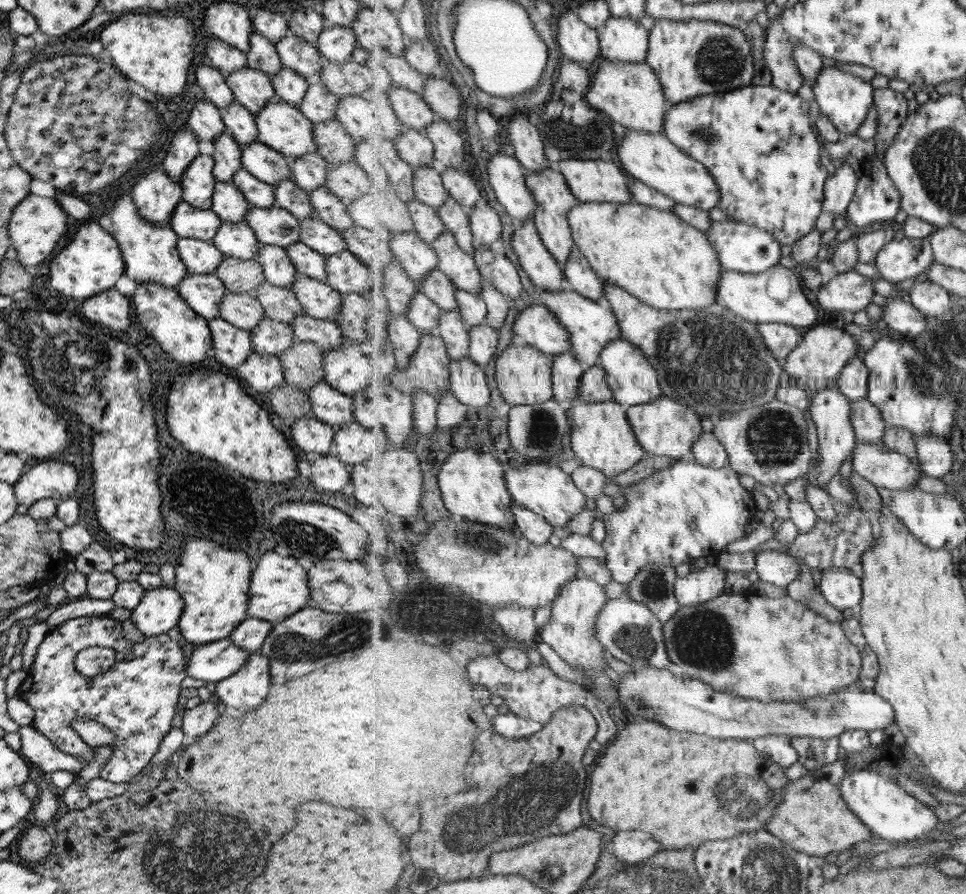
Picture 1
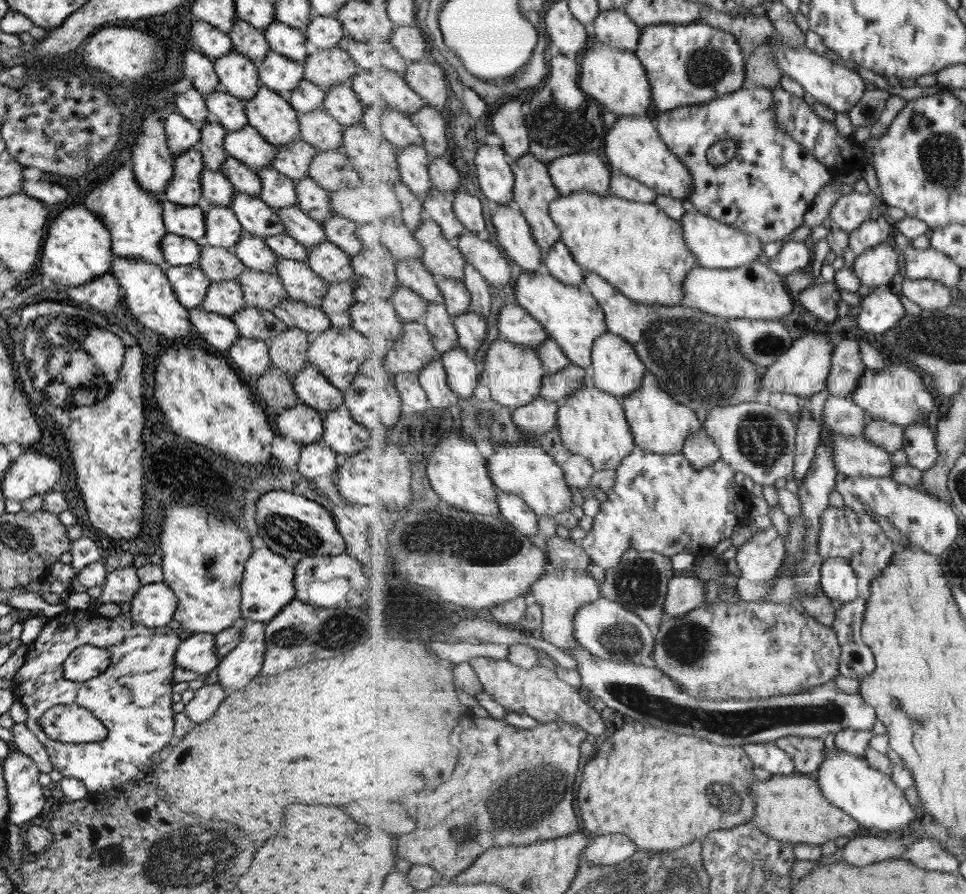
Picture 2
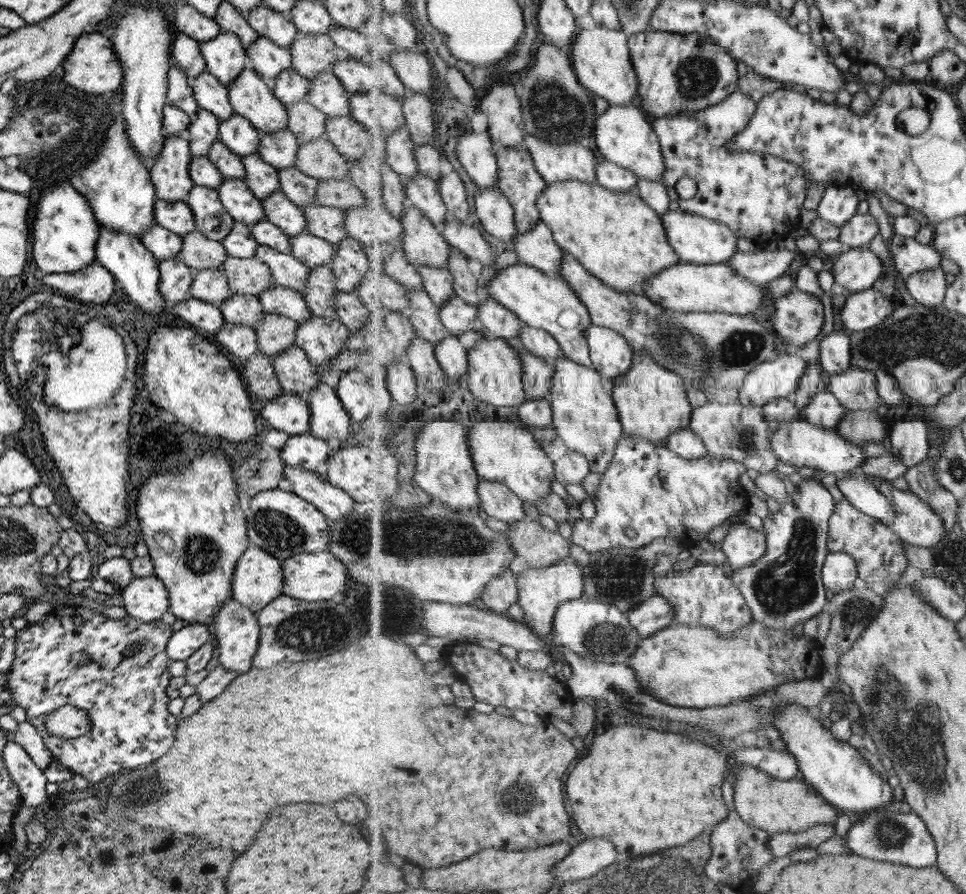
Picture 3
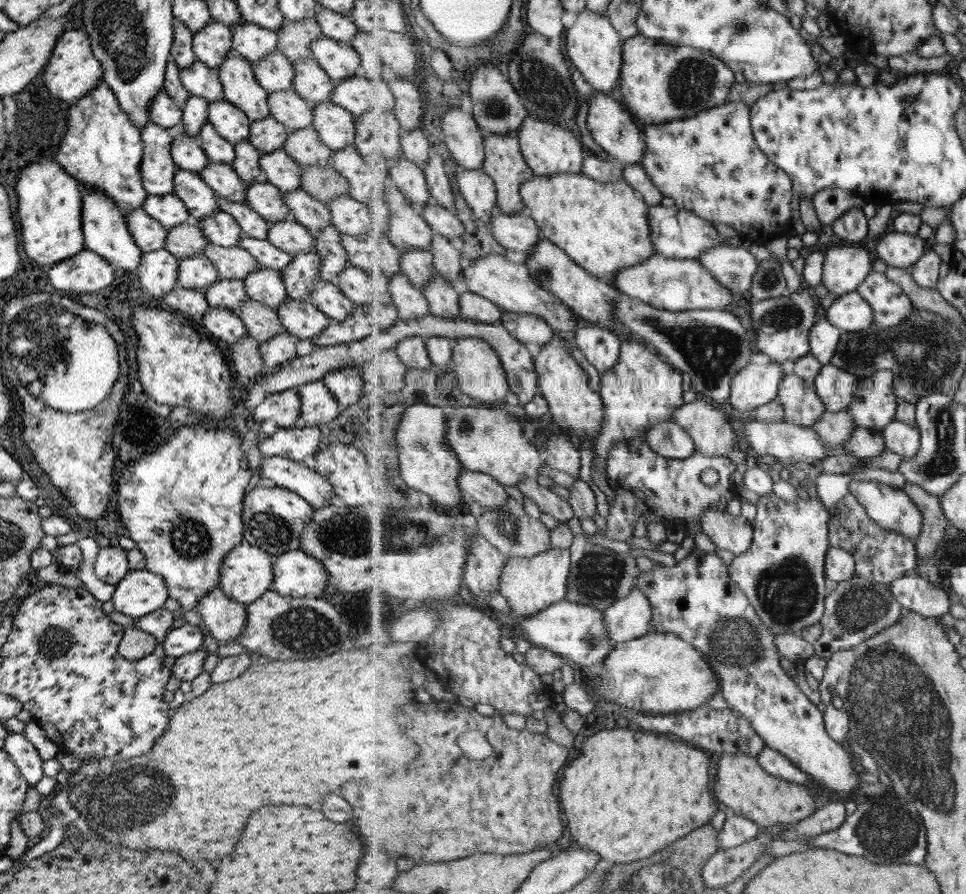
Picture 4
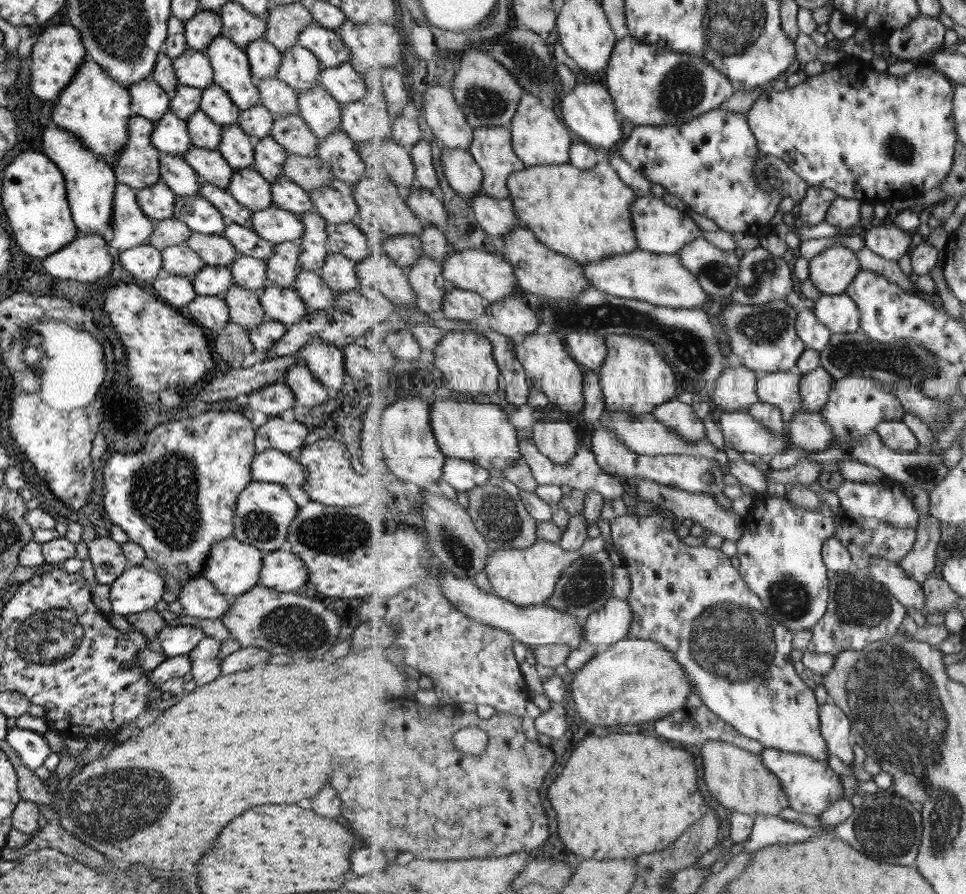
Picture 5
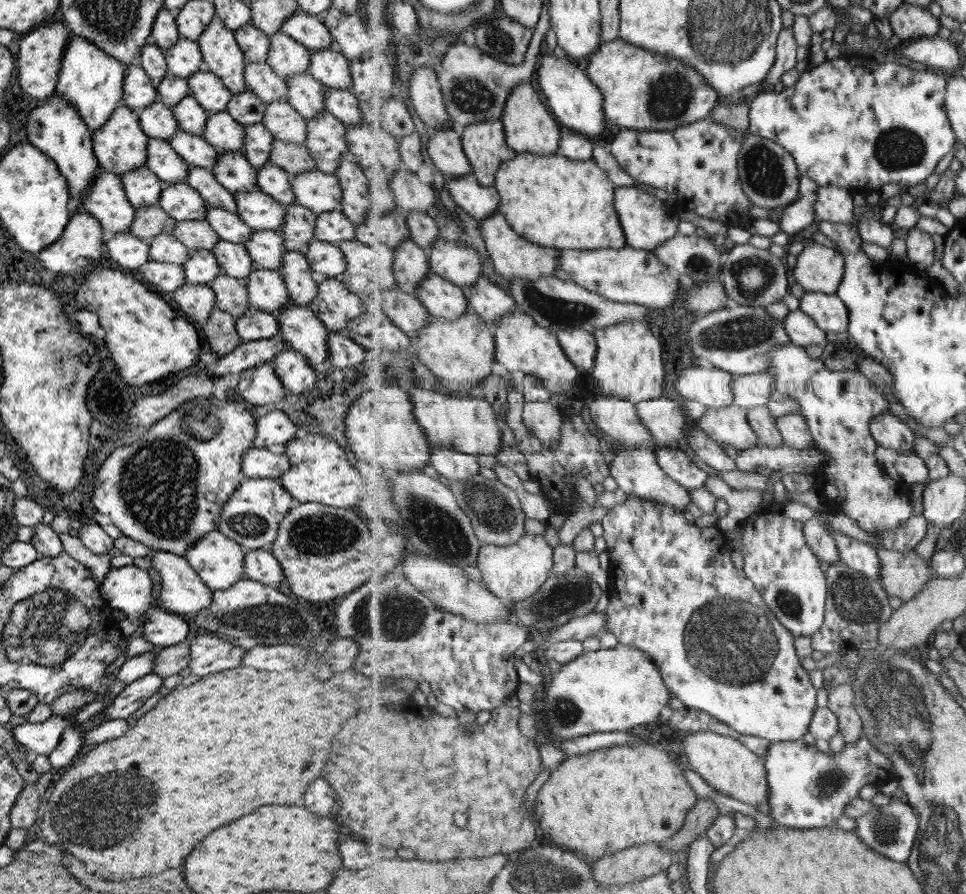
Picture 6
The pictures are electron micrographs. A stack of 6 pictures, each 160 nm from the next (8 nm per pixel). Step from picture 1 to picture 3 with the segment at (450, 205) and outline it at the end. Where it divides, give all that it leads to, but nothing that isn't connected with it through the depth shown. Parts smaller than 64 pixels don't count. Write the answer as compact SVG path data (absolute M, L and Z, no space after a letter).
M421 172L404 183L409 203L415 205L439 229L444 228L451 214L439 190L439 182Z

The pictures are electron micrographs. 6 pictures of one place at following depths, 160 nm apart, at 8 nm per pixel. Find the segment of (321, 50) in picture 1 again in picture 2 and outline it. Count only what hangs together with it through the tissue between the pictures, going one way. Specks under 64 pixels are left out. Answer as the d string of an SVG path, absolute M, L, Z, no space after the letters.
M312 14L303 30L307 42L311 42L318 50L330 49L338 46L338 40L345 32L341 23L330 16Z

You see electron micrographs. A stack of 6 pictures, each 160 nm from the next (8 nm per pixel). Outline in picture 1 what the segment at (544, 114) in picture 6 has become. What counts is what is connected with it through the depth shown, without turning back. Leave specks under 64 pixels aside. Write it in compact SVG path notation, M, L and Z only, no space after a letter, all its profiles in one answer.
M608 158L559 161L556 168L566 175L570 189L583 203L631 203L627 171Z

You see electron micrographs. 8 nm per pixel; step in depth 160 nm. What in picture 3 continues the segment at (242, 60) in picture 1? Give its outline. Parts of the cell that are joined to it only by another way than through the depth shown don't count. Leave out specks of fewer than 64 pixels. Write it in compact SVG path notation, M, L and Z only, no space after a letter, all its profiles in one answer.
M179 2L175 6L174 25L199 44L211 40L220 30L214 19L207 18L192 6Z

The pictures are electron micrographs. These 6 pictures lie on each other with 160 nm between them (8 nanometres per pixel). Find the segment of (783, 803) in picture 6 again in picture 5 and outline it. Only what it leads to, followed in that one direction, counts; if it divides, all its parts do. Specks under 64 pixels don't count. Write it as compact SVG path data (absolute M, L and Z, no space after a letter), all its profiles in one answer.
M766 748L761 756L765 766L779 776L783 791L787 792L791 799L790 808L796 813L812 814L819 818L829 806L844 798L841 778L827 762L815 760L809 755L769 748Z

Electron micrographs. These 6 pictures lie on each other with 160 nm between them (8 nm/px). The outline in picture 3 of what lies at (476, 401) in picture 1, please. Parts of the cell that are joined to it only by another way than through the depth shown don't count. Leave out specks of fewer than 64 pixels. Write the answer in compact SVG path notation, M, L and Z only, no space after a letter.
M450 335L434 348L437 361L444 370L448 383L466 378L469 370L469 352L459 342L458 338Z

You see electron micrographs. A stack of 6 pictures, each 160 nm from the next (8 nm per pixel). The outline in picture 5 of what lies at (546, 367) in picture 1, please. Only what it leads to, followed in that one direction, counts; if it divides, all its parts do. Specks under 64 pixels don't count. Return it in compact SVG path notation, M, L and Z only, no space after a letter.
M475 329L450 330L443 336L435 350L433 364L446 379L447 388L465 394L496 393L501 383L502 370L494 356L494 347L491 340Z

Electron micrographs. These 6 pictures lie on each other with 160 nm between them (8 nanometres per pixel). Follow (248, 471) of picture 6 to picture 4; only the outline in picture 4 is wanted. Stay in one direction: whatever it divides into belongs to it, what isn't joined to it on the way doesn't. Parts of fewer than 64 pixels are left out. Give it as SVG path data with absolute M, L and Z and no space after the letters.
M268 456L260 462L259 476L271 480L275 487L298 494L313 508L336 503L327 479L305 467L302 462L284 456Z

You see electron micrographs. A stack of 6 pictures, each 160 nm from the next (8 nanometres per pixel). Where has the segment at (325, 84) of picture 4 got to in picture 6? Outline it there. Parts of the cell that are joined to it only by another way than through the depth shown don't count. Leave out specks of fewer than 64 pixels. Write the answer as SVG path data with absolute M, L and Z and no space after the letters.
M281 31L274 32L268 39L266 63L279 78L284 80L285 77L307 74L310 50Z

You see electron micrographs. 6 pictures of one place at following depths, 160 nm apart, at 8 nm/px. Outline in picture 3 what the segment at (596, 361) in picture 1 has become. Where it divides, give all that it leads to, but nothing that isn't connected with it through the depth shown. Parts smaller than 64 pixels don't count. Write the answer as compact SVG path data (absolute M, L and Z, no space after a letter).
M526 263L514 264L497 272L489 284L490 298L511 310L523 324L547 330L561 345L564 356L583 366L593 367L590 358L590 344L587 341L589 328L593 326L591 314L575 288L561 276L543 273Z

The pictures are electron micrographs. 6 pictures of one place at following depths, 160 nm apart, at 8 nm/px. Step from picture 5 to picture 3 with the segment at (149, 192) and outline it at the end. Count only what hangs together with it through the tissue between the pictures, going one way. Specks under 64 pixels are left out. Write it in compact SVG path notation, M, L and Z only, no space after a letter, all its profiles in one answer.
M155 200L153 218L159 226L179 236L194 230L194 218L185 202Z

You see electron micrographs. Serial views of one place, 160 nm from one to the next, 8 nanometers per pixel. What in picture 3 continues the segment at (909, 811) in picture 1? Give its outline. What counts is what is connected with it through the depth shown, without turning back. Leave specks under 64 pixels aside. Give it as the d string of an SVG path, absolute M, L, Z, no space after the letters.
M795 703L776 706L774 726L782 732L787 751L798 760L800 777L841 812L850 810L856 814L863 814L863 812L873 814L875 809L888 807L887 804L895 801L893 800L893 788L887 784L886 778L871 768L871 764L863 758L863 754L858 749L848 744L847 741L835 738L832 731L825 728L808 707Z

